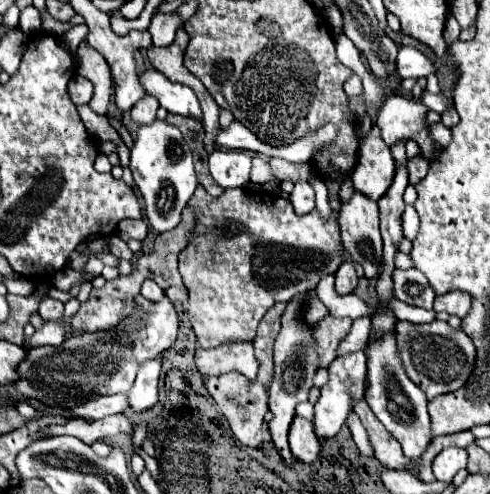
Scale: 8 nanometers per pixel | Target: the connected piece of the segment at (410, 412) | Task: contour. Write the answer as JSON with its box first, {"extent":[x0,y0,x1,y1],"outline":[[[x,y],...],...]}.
{"extent":[365,328,431,460],"outline":[[[395,328],[383,334],[381,338],[371,338],[365,346],[365,354],[367,354],[367,366],[369,366],[369,384],[367,384],[365,400],[369,408],[379,418],[379,422],[399,440],[405,456],[411,460],[419,460],[419,456],[425,452],[425,448],[431,442],[427,398],[423,390],[415,386],[415,382],[411,382],[411,378],[407,378],[407,372],[403,370]]]}

